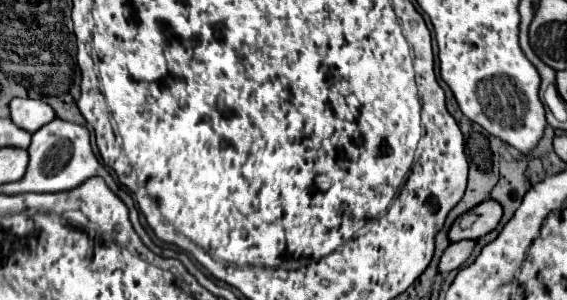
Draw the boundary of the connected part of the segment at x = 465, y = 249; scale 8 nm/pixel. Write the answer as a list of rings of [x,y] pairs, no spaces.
[[[462,240],[462,242],[454,242],[446,248],[446,252],[442,254],[440,258],[440,266],[438,270],[440,272],[450,272],[450,270],[456,270],[460,268],[472,254],[476,246],[476,240]]]

